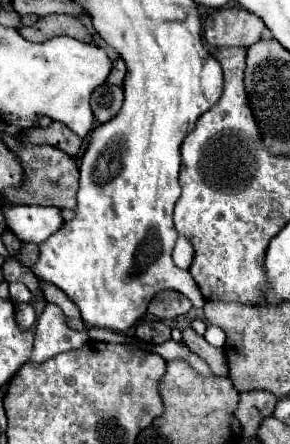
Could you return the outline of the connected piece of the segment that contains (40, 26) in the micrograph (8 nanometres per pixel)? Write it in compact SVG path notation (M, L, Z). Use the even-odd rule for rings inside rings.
M46 16L40 18L34 26L20 26L18 32L30 42L42 42L58 34L74 36L82 42L92 42L92 34L88 32L88 28L74 16Z

